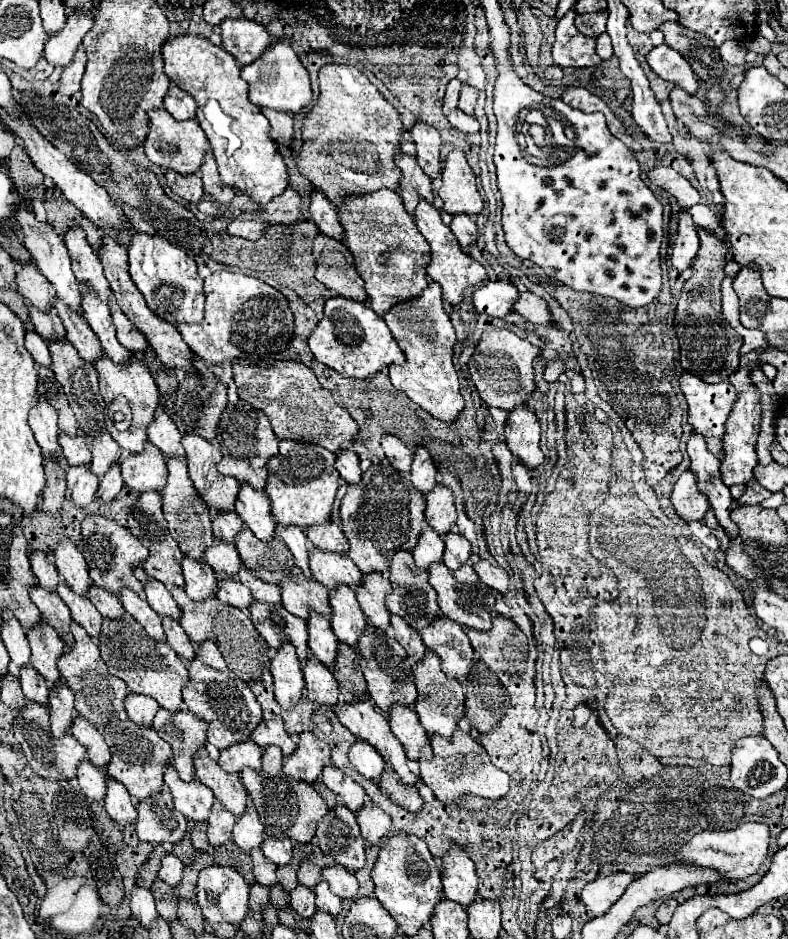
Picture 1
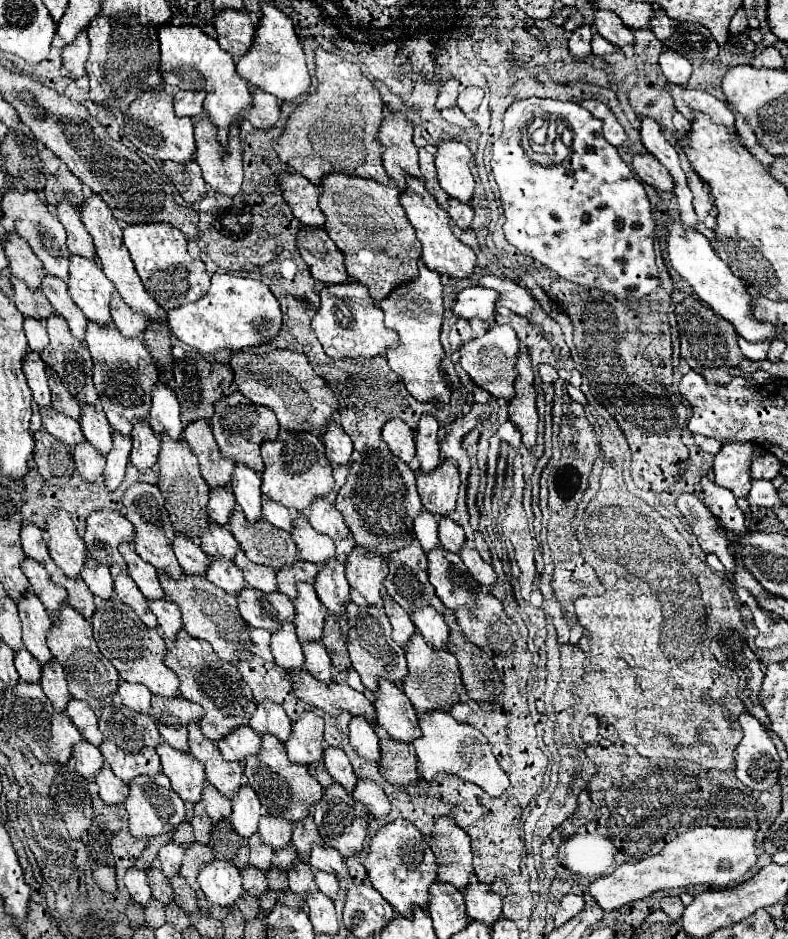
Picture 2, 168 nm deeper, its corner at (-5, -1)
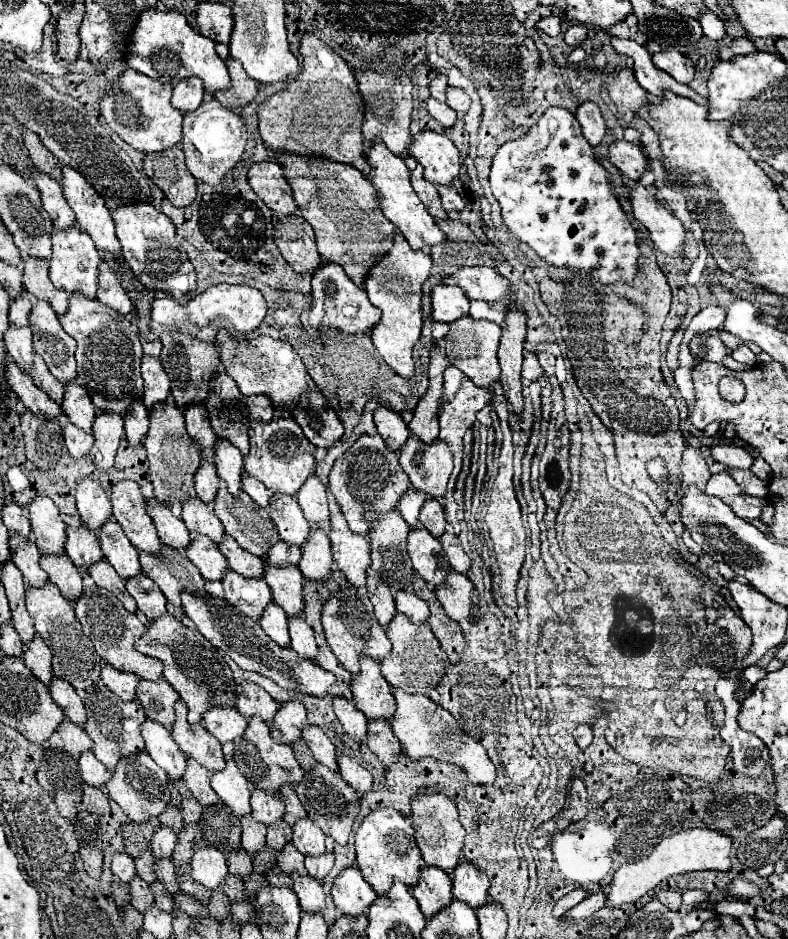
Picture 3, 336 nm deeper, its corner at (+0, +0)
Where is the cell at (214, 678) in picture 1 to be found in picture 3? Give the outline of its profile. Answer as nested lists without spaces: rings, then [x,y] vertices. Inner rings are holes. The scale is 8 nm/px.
[[[170,613],[152,619],[146,627],[146,633],[134,641],[134,649],[156,657],[164,665],[166,681],[176,689],[176,693],[188,705],[188,721],[202,721],[204,711],[212,705],[234,705],[236,703],[236,683],[232,677],[232,669],[224,661],[224,657],[206,641],[190,623],[176,619]]]

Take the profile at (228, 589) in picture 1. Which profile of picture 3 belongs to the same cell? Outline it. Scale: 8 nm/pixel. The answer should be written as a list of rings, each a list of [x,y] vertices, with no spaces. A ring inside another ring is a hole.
[[[200,533],[190,535],[190,545],[186,547],[186,557],[198,567],[204,579],[208,581],[220,581],[224,571],[228,569],[226,559],[218,551],[216,543]]]

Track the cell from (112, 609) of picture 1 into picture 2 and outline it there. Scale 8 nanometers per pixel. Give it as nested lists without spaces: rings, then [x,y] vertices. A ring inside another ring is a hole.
[[[87,558],[85,568],[81,572],[81,580],[89,586],[93,596],[101,600],[113,598],[113,578],[109,574],[109,568],[105,568],[103,564],[97,564],[93,558]]]

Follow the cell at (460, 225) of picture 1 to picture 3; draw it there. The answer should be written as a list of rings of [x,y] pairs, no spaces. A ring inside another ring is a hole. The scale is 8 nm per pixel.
[[[440,185],[436,187],[438,189],[438,195],[440,195],[440,201],[442,201],[442,207],[448,211],[448,213],[460,213],[464,209],[464,199],[458,195],[458,191],[450,185]]]

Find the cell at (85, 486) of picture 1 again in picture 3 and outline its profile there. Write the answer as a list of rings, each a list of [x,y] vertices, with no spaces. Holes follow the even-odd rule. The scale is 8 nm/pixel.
[[[68,423],[64,427],[62,435],[64,435],[64,443],[66,443],[66,447],[74,459],[88,457],[90,447],[92,447],[92,439],[94,439],[92,433],[86,433],[80,427],[74,427],[72,423]]]

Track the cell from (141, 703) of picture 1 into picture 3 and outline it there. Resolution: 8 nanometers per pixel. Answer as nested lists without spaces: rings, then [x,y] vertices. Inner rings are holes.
[[[104,663],[102,665],[102,681],[106,683],[106,687],[116,693],[122,701],[136,701],[136,685],[138,685],[138,677],[134,673],[126,673],[126,671],[118,671],[112,665]]]

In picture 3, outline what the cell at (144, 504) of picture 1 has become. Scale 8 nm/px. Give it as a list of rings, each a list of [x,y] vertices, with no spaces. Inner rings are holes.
[[[118,481],[110,489],[112,517],[120,523],[130,543],[146,553],[160,553],[160,539],[156,535],[154,523],[144,507],[144,495],[140,485],[134,481]]]

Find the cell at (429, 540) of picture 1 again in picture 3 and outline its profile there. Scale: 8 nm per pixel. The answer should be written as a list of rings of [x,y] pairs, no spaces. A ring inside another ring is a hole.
[[[408,485],[408,491],[400,497],[398,509],[410,527],[418,527],[418,523],[420,523],[418,513],[420,513],[420,507],[424,505],[424,501],[426,501],[426,495],[412,489],[412,485]]]

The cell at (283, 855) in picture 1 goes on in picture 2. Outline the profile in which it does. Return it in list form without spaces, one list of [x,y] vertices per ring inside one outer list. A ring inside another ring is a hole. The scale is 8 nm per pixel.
[[[265,816],[261,818],[261,824],[259,824],[259,836],[261,840],[271,846],[273,850],[283,850],[289,846],[291,842],[291,824],[287,820],[281,820],[281,818],[273,818],[273,816]]]

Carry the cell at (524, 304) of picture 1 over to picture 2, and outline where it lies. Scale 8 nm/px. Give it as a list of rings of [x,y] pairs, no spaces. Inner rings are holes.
[[[483,276],[477,284],[497,290],[501,294],[499,306],[509,308],[511,312],[515,312],[519,316],[529,316],[535,308],[535,300],[531,298],[529,290],[525,286],[511,282],[511,280],[499,280],[497,276]]]

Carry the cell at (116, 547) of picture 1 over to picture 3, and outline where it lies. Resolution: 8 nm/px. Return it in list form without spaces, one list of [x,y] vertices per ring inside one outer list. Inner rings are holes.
[[[84,477],[78,483],[76,507],[84,525],[92,531],[98,531],[110,519],[110,513],[112,513],[110,497],[104,493],[100,483],[90,477]]]

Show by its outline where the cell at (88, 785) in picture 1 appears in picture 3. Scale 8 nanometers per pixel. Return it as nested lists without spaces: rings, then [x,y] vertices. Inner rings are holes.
[[[64,719],[64,723],[60,723],[56,731],[64,739],[64,749],[74,757],[80,757],[80,751],[90,751],[92,749],[92,739],[88,737],[88,733],[80,725]]]

